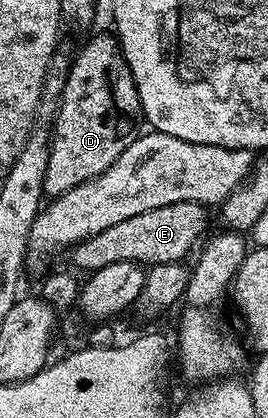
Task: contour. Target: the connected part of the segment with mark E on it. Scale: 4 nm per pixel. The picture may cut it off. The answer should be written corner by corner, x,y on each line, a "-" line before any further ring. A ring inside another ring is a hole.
194,201
154,208
75,243
68,255
73,264
85,272
93,272
120,261
137,262
142,266
183,261
198,238
200,240
205,235
207,214
207,209

